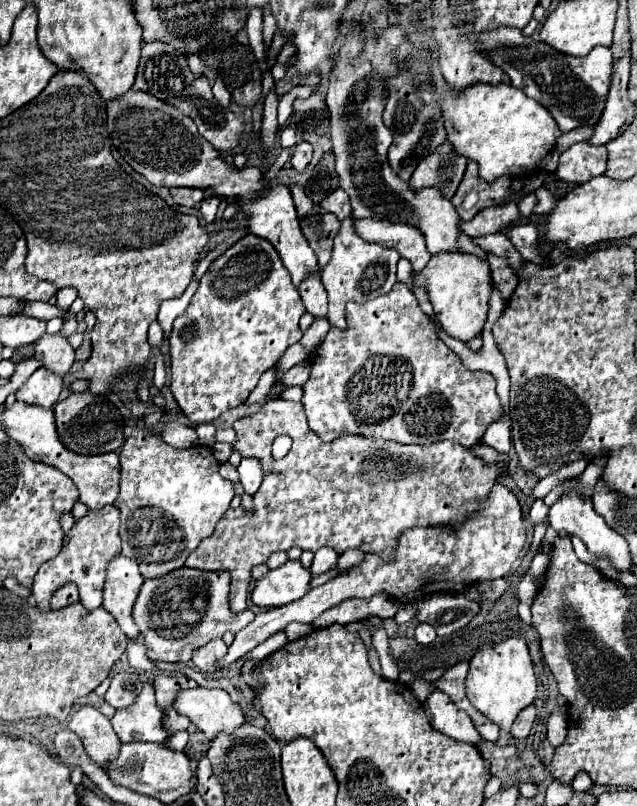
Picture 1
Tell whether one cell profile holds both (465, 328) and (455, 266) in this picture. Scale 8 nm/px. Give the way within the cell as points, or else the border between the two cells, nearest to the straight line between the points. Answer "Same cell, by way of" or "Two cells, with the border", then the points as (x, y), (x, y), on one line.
Same cell, by way of (458, 316)

